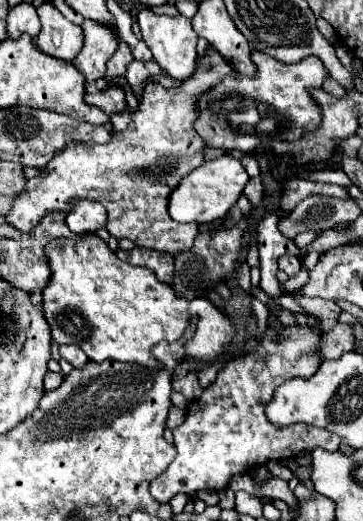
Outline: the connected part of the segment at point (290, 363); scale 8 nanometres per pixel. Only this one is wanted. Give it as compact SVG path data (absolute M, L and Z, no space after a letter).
M285 326L285 330L281 330L281 342L273 342L273 330L267 330L263 344L253 354L227 362L219 370L217 380L191 402L185 422L173 430L177 456L167 472L149 484L151 496L157 502L169 502L175 494L191 496L201 490L219 492L227 488L231 476L247 472L257 464L295 458L305 448L337 450L341 444L339 434L305 422L277 426L269 422L265 414L265 406L273 400L275 390L283 382L297 376L307 380L317 372L321 360L315 344L319 344L319 332L309 330L309 326Z

